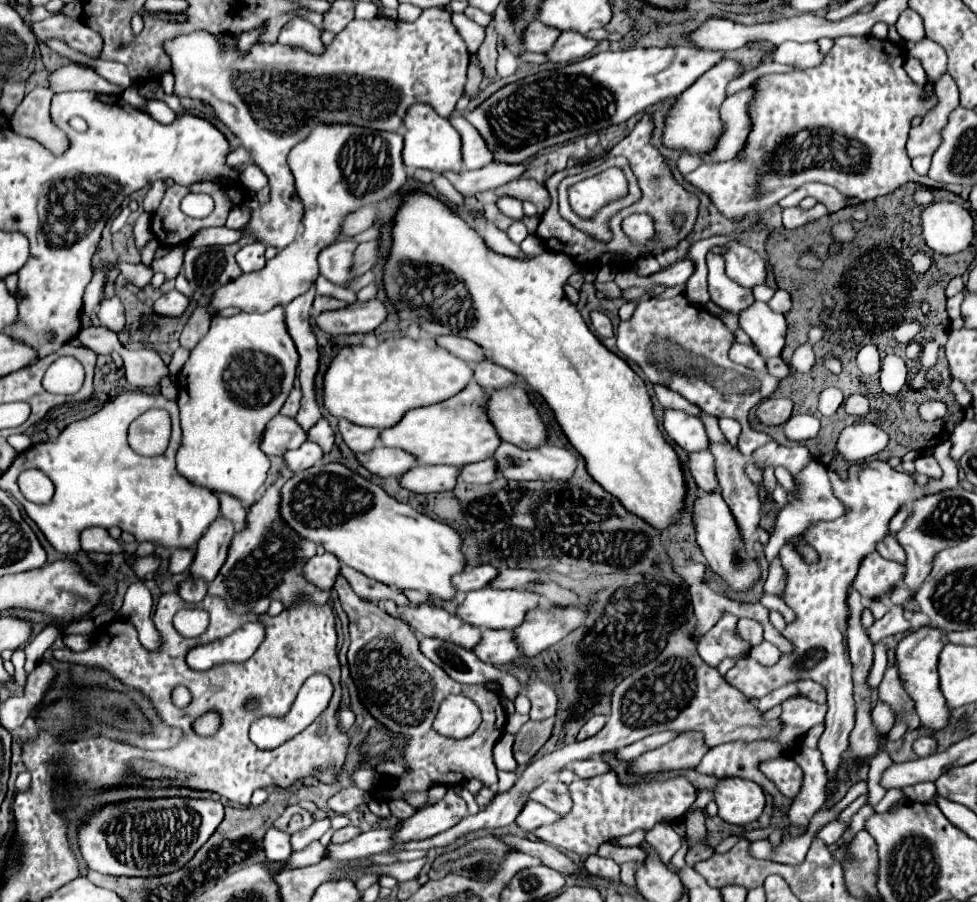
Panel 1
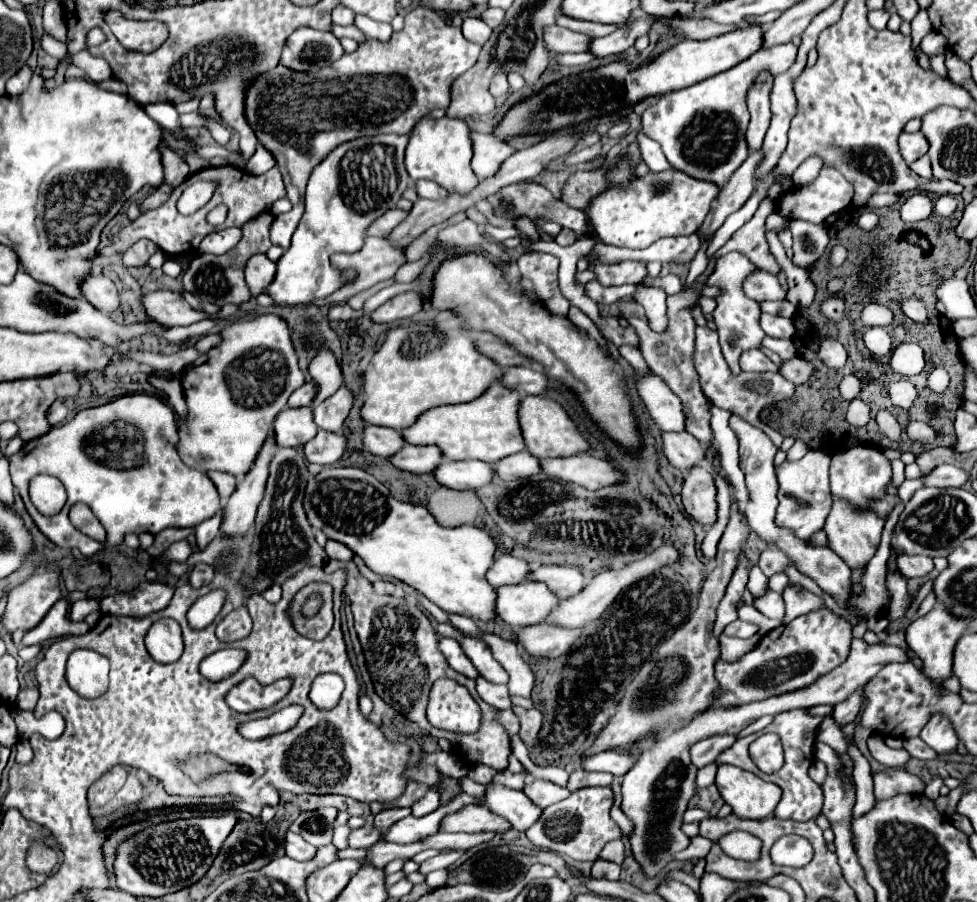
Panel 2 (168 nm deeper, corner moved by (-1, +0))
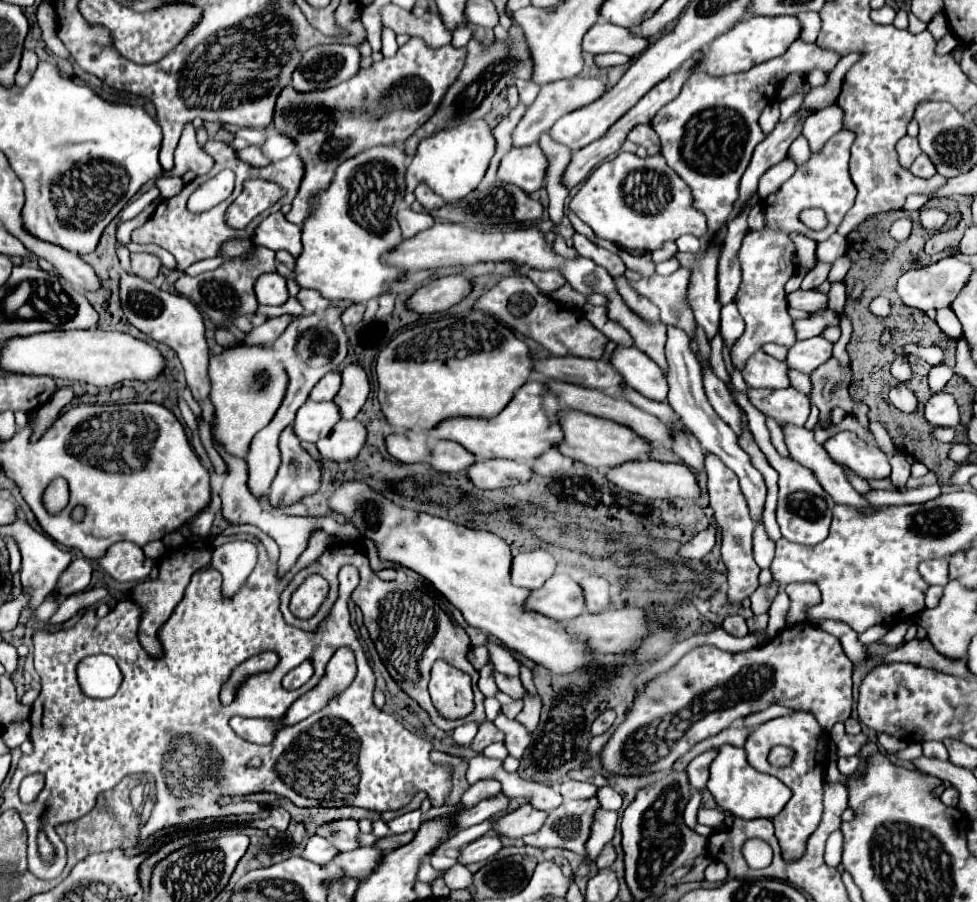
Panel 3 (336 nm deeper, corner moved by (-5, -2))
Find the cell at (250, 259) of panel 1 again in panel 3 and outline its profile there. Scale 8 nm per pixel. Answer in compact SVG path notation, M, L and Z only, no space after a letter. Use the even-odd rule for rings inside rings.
M264 274L256 282L256 298L262 306L282 306L288 300L286 278L280 274Z

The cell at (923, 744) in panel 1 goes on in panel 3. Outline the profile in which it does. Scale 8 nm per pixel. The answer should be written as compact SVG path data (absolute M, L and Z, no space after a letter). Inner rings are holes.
M924 742L922 748L924 748L924 756L928 756L928 758L948 760L948 752L946 752L946 748L944 748L942 742Z

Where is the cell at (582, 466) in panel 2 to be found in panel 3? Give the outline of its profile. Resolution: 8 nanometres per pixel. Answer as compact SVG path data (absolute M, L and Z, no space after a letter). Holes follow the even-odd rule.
M640 460L640 462L626 462L622 466L612 468L608 474L608 480L614 482L620 488L626 488L630 492L648 496L648 498L684 498L684 500L698 500L702 490L698 486L696 474L682 464L666 464L658 460Z

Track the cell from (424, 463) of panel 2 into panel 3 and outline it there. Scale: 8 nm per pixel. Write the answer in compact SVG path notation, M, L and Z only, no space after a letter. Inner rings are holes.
M440 440L432 446L432 456L428 462L438 472L462 472L472 466L472 460L476 460L476 456L470 450L464 450L464 446L458 446L458 442Z

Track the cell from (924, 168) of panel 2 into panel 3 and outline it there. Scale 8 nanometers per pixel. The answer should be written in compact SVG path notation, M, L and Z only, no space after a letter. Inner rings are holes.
M920 154L914 162L912 162L912 166L910 166L910 170L914 168L914 176L918 176L918 178L931 178L936 174L936 169L934 164L930 162L930 158L926 156L926 154Z

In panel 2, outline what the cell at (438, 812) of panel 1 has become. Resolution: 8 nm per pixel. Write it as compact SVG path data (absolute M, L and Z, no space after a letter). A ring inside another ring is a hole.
M484 806L474 808L460 808L460 812L454 812L452 816L444 818L444 824L440 824L440 832L506 832L512 826L494 812L488 812Z

